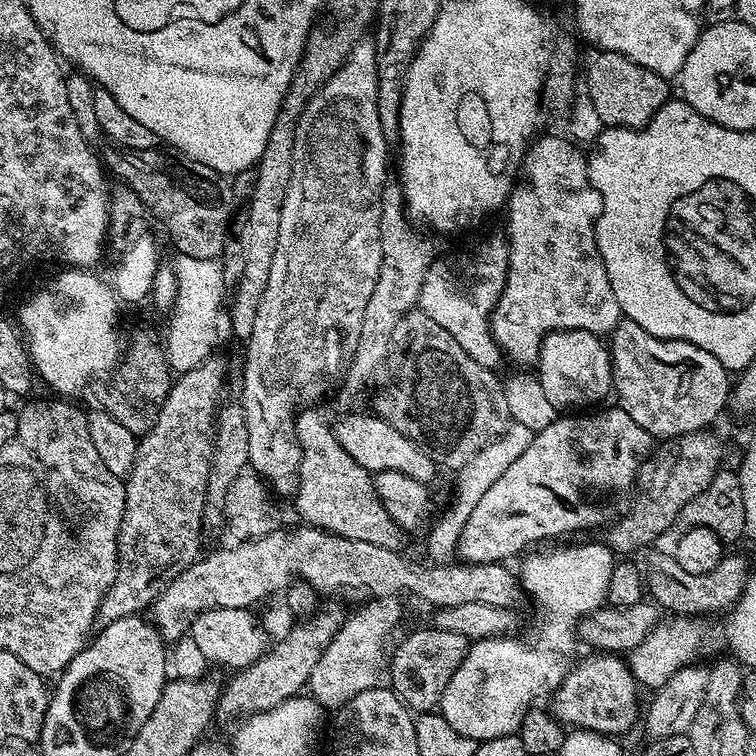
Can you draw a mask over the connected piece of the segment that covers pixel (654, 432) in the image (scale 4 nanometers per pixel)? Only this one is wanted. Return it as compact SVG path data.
M624 318L620 323L612 329L610 333L610 355L612 358L612 387L614 396L617 396L619 407L623 408L626 414L630 414L630 418L634 418L634 422L638 422L638 426L642 426L642 430L649 432L653 438L671 438L673 436L688 436L692 432L698 432L712 426L712 423L723 414L724 408L730 404L730 380L728 384L729 369L722 366L722 362L718 362L718 358L714 358L714 354L710 354L706 350L702 350L698 346L694 346L690 342L682 342L681 340L663 340L662 338L654 338L654 334L646 334L646 330L642 330L642 326L638 326L638 322Z

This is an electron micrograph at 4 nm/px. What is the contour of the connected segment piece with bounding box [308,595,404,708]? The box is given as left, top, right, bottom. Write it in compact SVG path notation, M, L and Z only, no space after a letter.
M384 595L365 601L349 619L341 623L330 646L323 652L314 666L309 680L309 693L319 701L321 707L343 707L350 698L364 690L375 687L378 674L383 671L386 662L386 636L397 626L404 612L403 599L400 596Z

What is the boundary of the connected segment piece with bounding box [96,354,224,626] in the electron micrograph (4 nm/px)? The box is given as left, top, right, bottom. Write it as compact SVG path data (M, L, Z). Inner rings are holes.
M213 354L209 356L207 360L203 360L194 370L179 373L179 375L173 379L172 389L168 392L168 397L162 406L162 410L158 410L158 418L154 422L154 426L149 432L139 437L136 445L136 461L124 480L124 513L122 514L120 533L118 534L116 577L111 586L106 590L106 594L100 603L100 609L96 615L97 625L103 626L110 622L118 622L118 618L135 616L143 613L145 610L151 609L152 603L158 598L158 594L162 590L166 590L166 586L172 584L174 578L178 578L178 574L182 574L182 570L186 570L191 564L196 563L198 557L201 555L200 532L202 533L202 525L204 523L204 495L206 494L206 482L212 473L212 447L214 446L214 440L216 438L216 413L218 411L216 399L219 398L220 391L224 388L224 364L218 357L219 355Z

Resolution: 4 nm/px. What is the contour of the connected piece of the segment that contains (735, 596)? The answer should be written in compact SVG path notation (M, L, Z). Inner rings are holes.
M656 552L649 558L648 565L643 565L642 575L647 595L657 608L680 618L702 618L708 614L706 612L723 613L731 609L740 599L749 571L746 557L726 554L710 574L690 574L678 566L675 555Z

